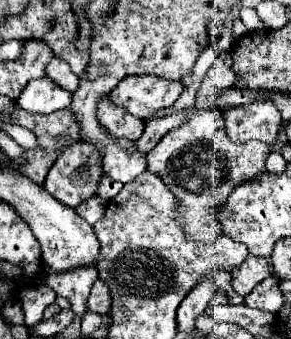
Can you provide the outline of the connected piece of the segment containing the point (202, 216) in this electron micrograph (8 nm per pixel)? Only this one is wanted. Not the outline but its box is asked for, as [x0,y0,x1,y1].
[147,109,269,243]

